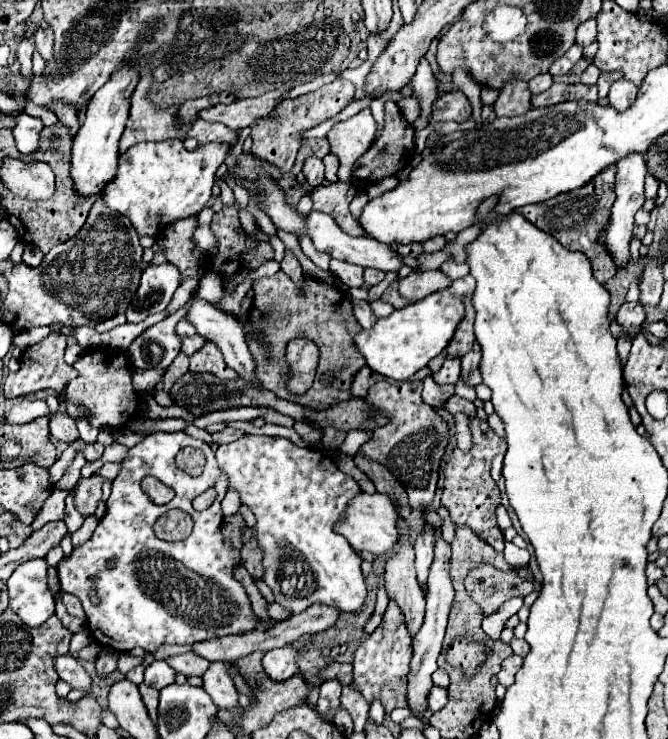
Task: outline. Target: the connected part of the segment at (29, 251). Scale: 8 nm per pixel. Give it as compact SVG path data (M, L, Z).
M26 246L22 255L22 261L32 267L39 266L43 258L44 254L34 246Z

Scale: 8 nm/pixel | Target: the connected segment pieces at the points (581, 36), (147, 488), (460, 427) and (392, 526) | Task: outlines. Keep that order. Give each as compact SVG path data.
M594 18L582 22L578 26L578 36L576 36L576 42L580 42L582 46L588 46L590 42L594 42L597 36L597 21Z
M153 476L144 477L141 481L141 487L150 496L150 499L158 505L167 504L175 495L173 489L164 485Z
M460 412L460 414L454 414L456 418L456 424L454 424L454 438L456 438L456 444L460 450L468 452L472 450L472 432L470 432L470 416Z
M358 494L350 506L348 506L348 514L346 514L346 520L342 524L336 524L336 532L342 534L350 546L358 552L366 550L366 552L372 552L374 556L382 556L382 554L388 554L392 552L392 546L398 544L398 514L396 514L396 506L392 504L392 500L386 496L386 494Z

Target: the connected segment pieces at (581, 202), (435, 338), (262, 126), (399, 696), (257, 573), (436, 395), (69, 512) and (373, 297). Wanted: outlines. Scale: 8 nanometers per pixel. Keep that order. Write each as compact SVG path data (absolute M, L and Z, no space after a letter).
M612 164L606 170L602 170L600 174L596 174L596 178L592 178L582 188L558 194L556 198L550 198L548 202L538 202L538 204L522 206L522 210L520 210L534 226L538 226L540 230L556 236L556 240L560 244L564 244L564 248L584 252L588 256L592 268L594 268L596 280L600 280L602 284L606 284L606 280L612 278L616 274L616 270L618 270L614 266L610 254L606 252L606 248L598 244L598 234L608 224L610 210L612 210L612 204L616 200L614 176L616 176L616 166Z
M464 276L464 278L460 278L460 280L452 280L452 284L450 284L448 288L438 290L438 292L434 292L434 294L430 294L430 296L414 302L414 304L408 304L408 306L404 306L404 308L400 308L400 310L394 310L390 316L380 318L370 330L362 330L362 332L356 336L356 346L360 346L360 350L362 350L364 358L366 358L366 364L368 364L374 372L384 374L384 376L394 378L394 380L408 380L408 378L410 378L412 374L416 374L420 368L428 366L428 362L430 362L432 358L436 358L436 356L448 346L448 342L452 340L458 324L460 324L462 318L464 318L464 302L462 302L462 298L464 298L466 294L472 294L474 286L476 286L476 282L474 282L472 276Z
M336 78L334 82L322 86L316 92L302 94L294 100L282 100L274 108L270 118L268 116L260 118L250 126L252 128L252 140L254 140L250 152L254 156L262 158L262 160L268 160L268 162L276 164L284 172L288 172L292 168L296 152L300 148L300 132L306 130L306 128L312 128L312 126L316 126L316 124L320 124L328 118L334 118L338 112L342 112L354 100L354 94L356 94L356 88L354 88L352 82Z
M392 602L384 614L384 622L362 642L354 656L354 680L350 688L360 692L360 696L372 704L374 700L380 700L386 714L390 714L394 708L408 706L406 698L406 676L410 670L410 658L412 658L412 636L408 634L400 608Z
M250 540L248 544L244 544L242 562L252 578L262 578L262 566L260 566L262 558L260 558L260 548L256 546L256 540Z
M426 376L422 382L424 382L422 398L424 398L426 404L430 404L430 406L434 406L434 408L440 408L440 406L446 402L446 398L450 398L450 396L454 394L454 384L444 384L444 386L440 386L440 384L434 382L432 376Z
M70 494L66 498L66 516L64 516L64 522L66 522L70 532L76 532L82 526L82 522L84 522L84 516L74 506L74 494Z
M388 272L388 274L386 274L386 278L384 278L380 284L372 286L372 288L368 290L368 302L376 302L376 300L382 296L382 292L384 292L384 290L390 286L390 282L392 282L394 278L398 278L398 274L392 274L392 272Z

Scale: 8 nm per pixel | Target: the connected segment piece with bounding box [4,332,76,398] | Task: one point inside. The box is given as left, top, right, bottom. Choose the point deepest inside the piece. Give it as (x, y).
(42, 367)

